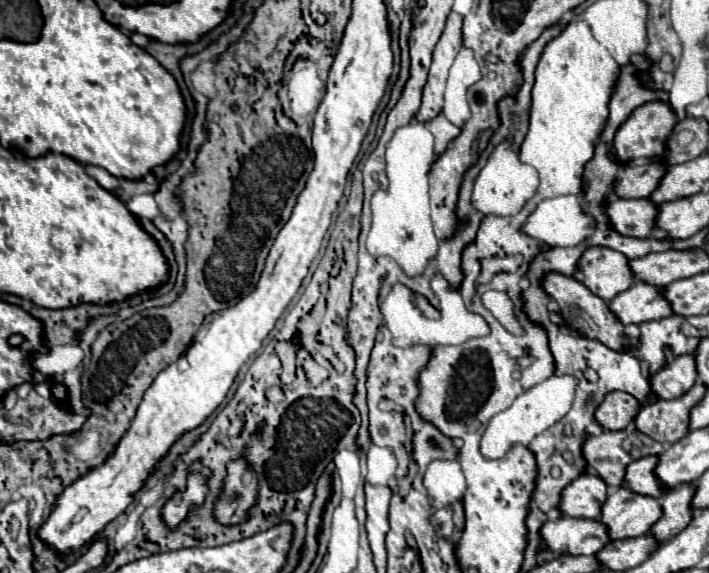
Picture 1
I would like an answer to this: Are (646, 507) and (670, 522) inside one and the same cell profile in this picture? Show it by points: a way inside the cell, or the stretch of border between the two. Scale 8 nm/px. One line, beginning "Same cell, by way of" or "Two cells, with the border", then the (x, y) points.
Two cells, with the border (647, 535), (647, 533), (650, 531), (650, 528), (662, 517), (662, 507), (660, 506), (658, 499)

